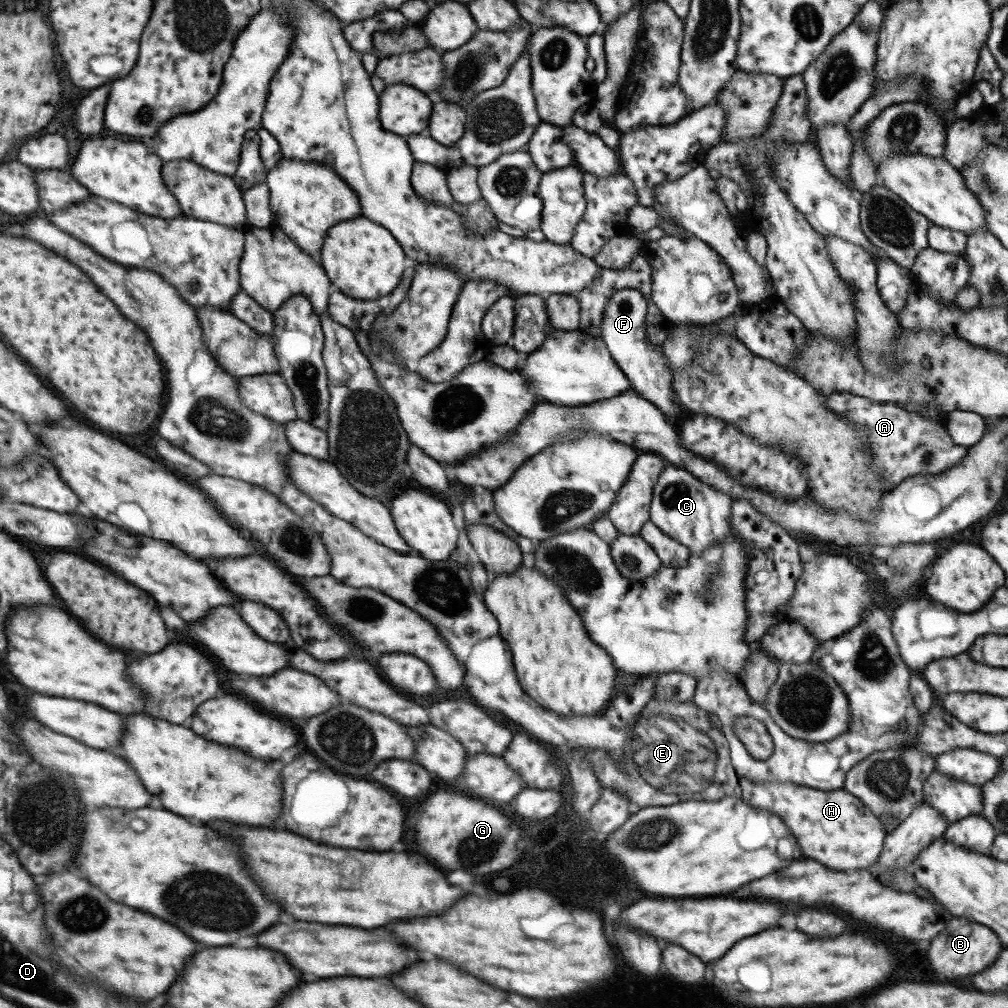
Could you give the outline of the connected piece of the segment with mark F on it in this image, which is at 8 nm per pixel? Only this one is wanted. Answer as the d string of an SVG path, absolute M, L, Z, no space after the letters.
M621 289L611 295L602 310L602 321L600 322L600 338L607 347L611 359L623 372L629 381L631 389L640 398L651 402L657 407L669 422L675 427L682 422L673 420L679 418L681 410L679 405L671 402L671 384L673 375L669 371L669 365L661 354L660 345L651 342L645 330L645 298L637 289Z

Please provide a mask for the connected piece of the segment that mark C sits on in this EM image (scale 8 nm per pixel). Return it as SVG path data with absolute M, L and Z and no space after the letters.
M671 464L662 468L652 488L649 518L659 530L689 549L691 555L701 554L714 544L721 544L730 530L731 500L685 469Z

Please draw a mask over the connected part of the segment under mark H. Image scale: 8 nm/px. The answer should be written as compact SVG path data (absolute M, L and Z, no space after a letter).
M738 777L741 800L753 808L768 810L777 815L797 840L803 856L817 860L833 870L859 870L877 862L883 847L885 832L880 820L858 799L847 791L817 790L790 782L755 782Z

